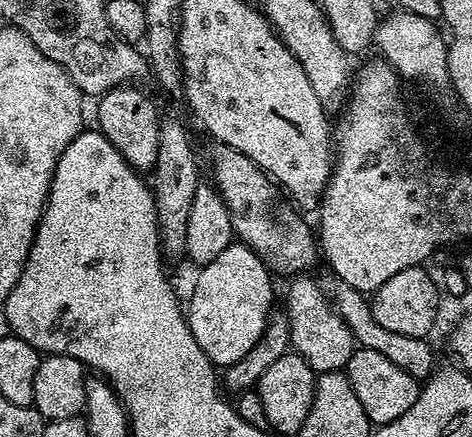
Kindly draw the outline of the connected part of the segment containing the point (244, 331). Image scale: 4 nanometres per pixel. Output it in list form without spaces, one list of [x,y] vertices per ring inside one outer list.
[[[235,243],[224,247],[224,251],[220,251],[220,255],[212,259],[212,263],[201,266],[197,273],[194,290],[190,293],[190,309],[188,305],[192,335],[196,343],[200,343],[200,351],[208,355],[208,359],[215,367],[236,363],[244,359],[244,355],[248,355],[248,351],[252,351],[252,347],[256,347],[256,343],[266,333],[266,322],[272,316],[270,304],[274,301],[274,285],[270,282],[271,270],[254,250],[241,243]]]

